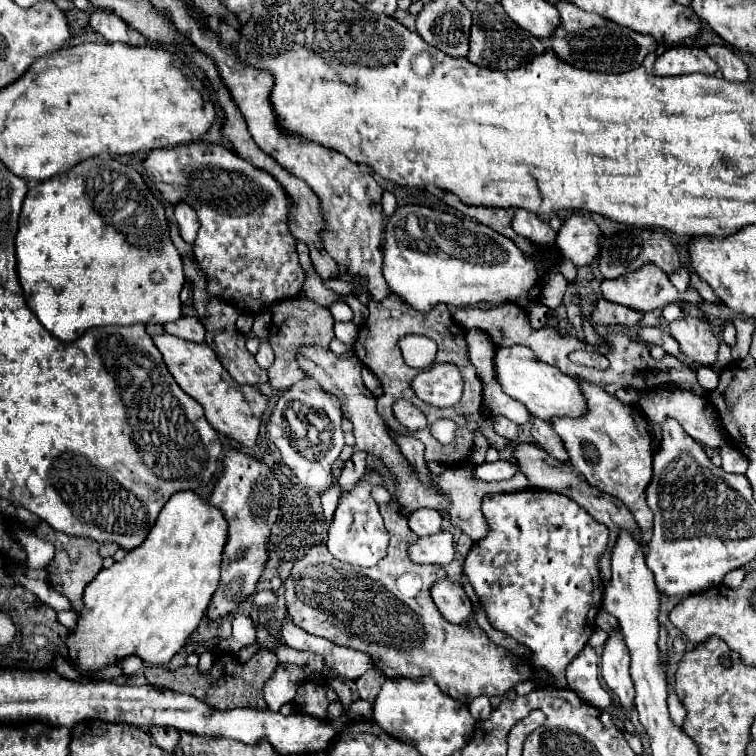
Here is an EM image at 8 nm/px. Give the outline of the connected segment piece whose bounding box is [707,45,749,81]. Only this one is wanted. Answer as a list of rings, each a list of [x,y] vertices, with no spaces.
[[[707,45],[707,53],[719,63],[721,73],[727,81],[747,81],[747,65],[725,45]]]

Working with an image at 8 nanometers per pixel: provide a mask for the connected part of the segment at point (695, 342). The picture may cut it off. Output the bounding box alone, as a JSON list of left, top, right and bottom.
[671,303,719,365]

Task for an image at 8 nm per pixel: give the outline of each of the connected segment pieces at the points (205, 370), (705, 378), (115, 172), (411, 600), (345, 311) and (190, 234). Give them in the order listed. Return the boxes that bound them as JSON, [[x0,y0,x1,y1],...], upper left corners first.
[[153,333,267,447],[695,366,719,391],[15,159,183,343],[285,501,535,703],[329,301,353,321],[175,205,199,245]]

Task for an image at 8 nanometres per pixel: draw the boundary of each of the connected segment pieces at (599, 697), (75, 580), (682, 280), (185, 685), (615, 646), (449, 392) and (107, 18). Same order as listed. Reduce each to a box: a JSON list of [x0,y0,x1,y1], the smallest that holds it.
[[565,645,613,709],[33,521,119,613],[668,268,690,291],[145,651,279,711],[601,629,635,709],[415,365,463,407],[89,11,129,43]]

